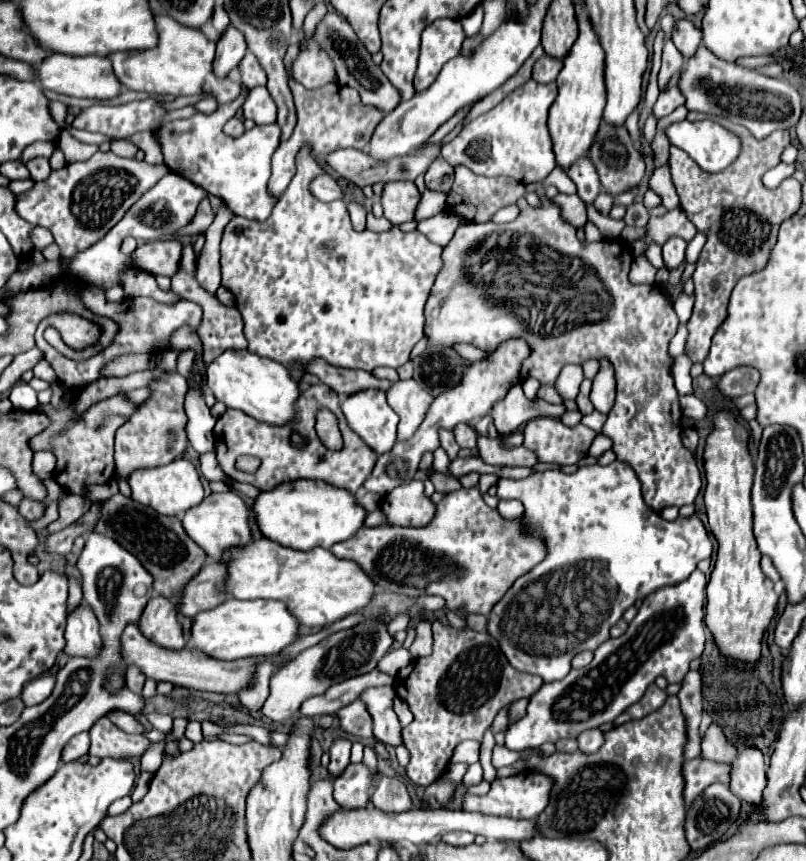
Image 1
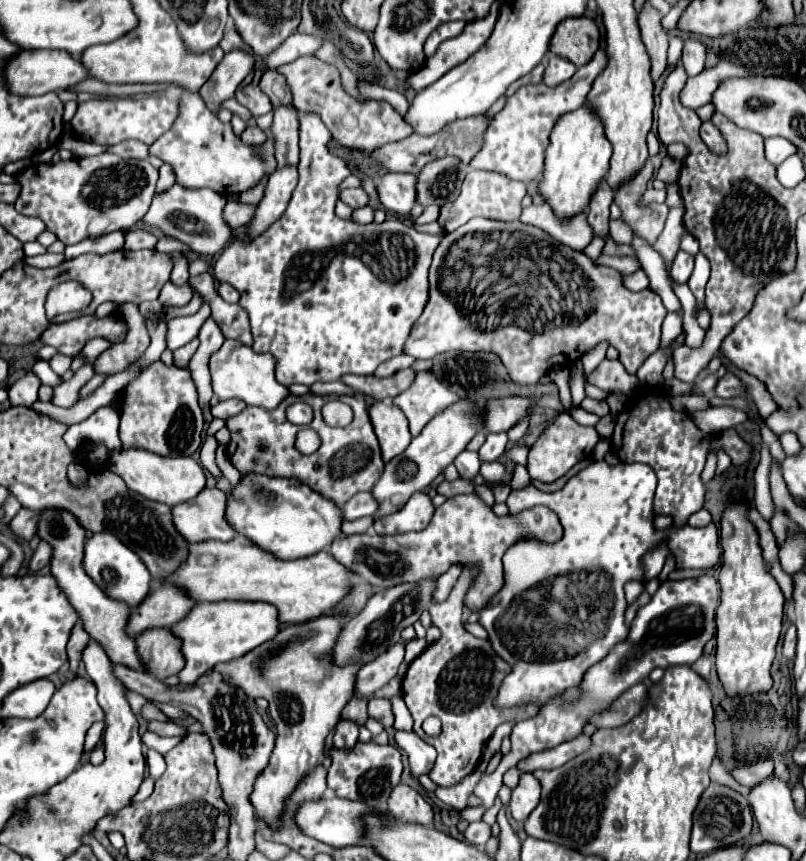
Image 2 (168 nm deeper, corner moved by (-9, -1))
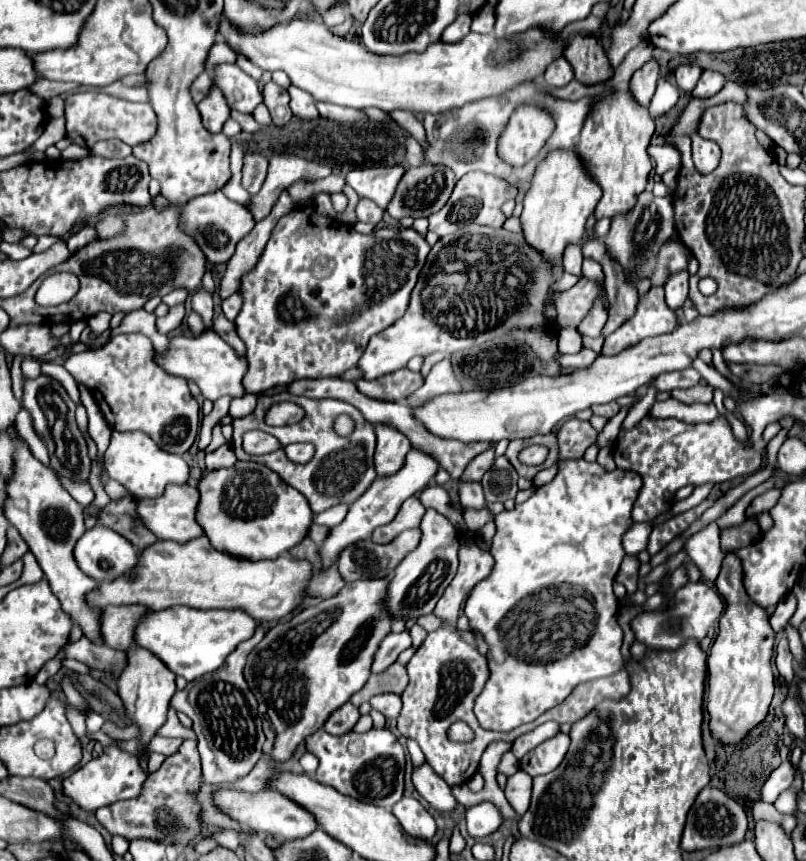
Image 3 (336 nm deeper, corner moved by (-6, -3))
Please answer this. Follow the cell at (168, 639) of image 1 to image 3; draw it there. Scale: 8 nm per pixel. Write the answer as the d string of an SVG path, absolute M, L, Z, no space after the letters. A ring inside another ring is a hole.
M131 646L127 658L129 658L129 664L123 670L123 674L119 676L117 694L125 706L125 716L133 724L139 726L139 742L145 750L147 744L151 742L151 738L157 734L157 730L167 720L169 702L175 694L175 676L173 676L173 672L169 672L169 668L165 668L165 664L161 664L161 660L157 660L157 656L153 656L145 648Z

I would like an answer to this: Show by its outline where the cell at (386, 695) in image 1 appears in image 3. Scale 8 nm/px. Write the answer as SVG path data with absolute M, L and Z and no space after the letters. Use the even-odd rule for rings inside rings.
M429 764L413 770L413 784L417 792L437 810L437 812L451 812L457 806L457 800L451 794L451 788L441 780Z

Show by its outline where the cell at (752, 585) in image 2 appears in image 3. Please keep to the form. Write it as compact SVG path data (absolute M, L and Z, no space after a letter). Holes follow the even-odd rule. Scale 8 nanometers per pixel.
M729 552L725 556L715 586L725 598L727 608L719 620L719 634L707 658L707 714L711 736L719 744L731 746L743 742L747 734L767 718L775 688L771 670L775 632L769 626L767 612L745 592L741 584L741 562L735 554Z

